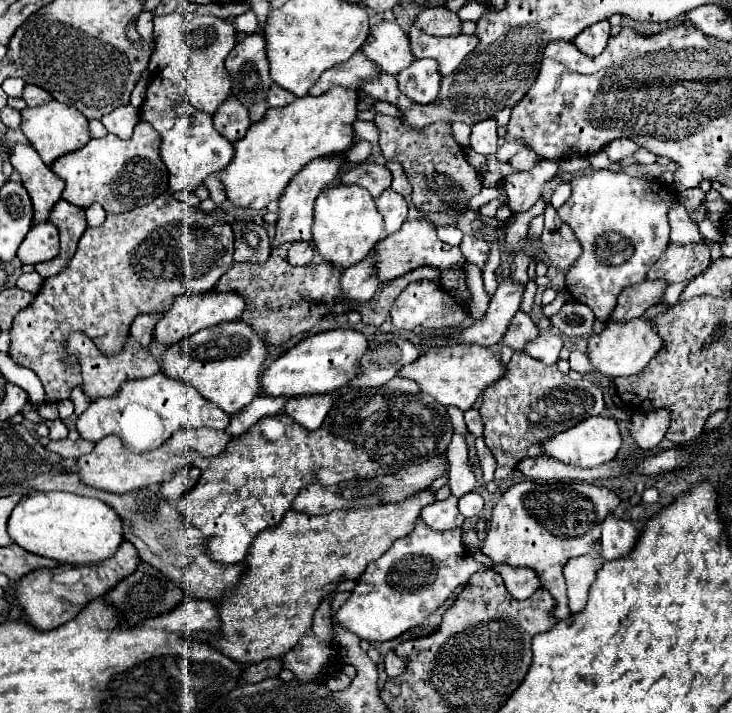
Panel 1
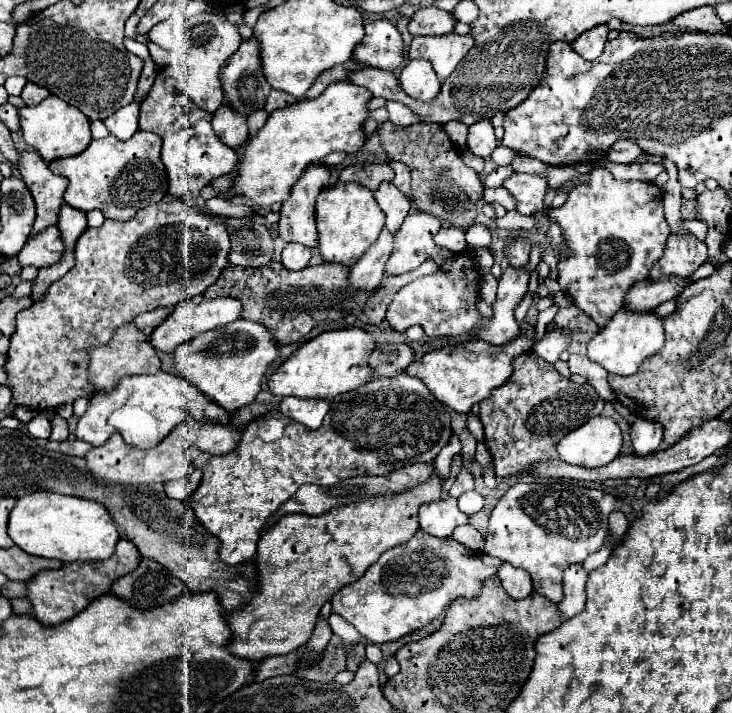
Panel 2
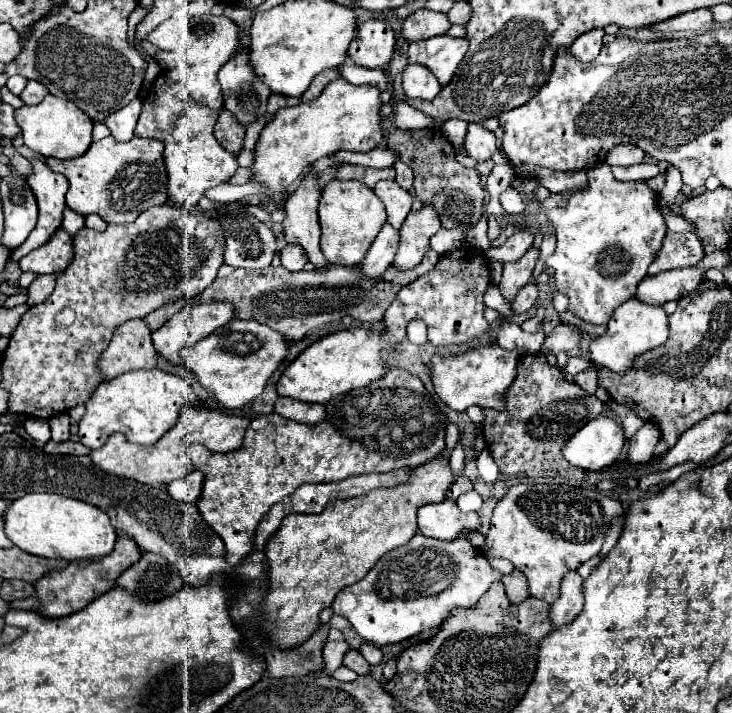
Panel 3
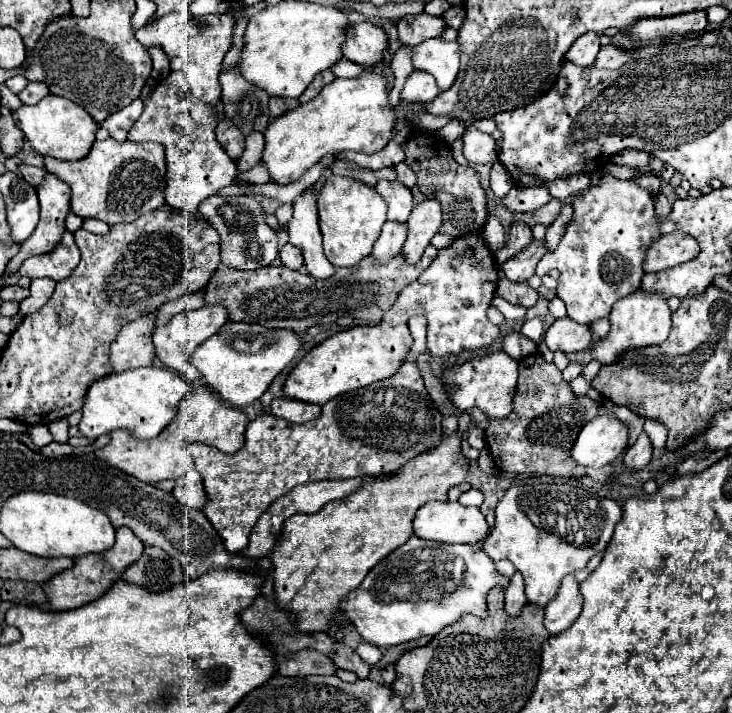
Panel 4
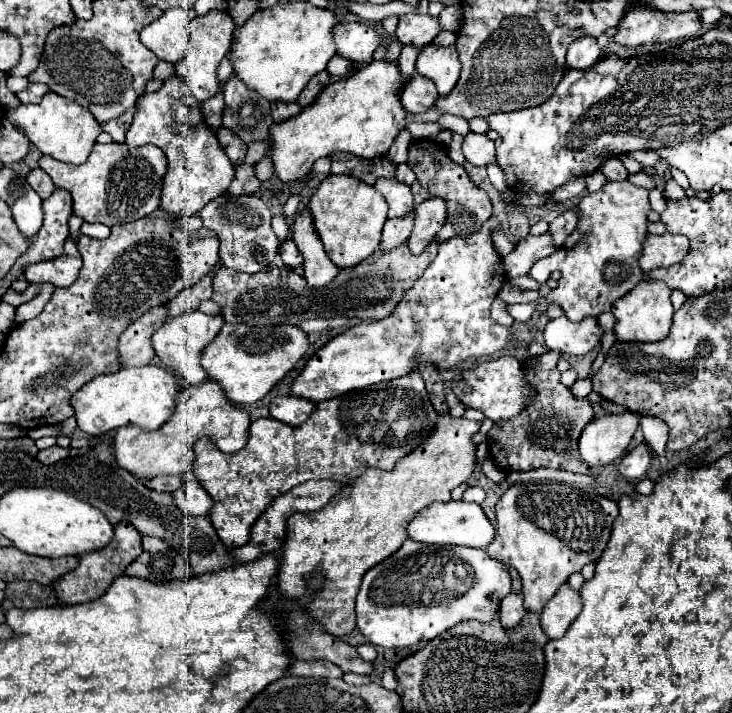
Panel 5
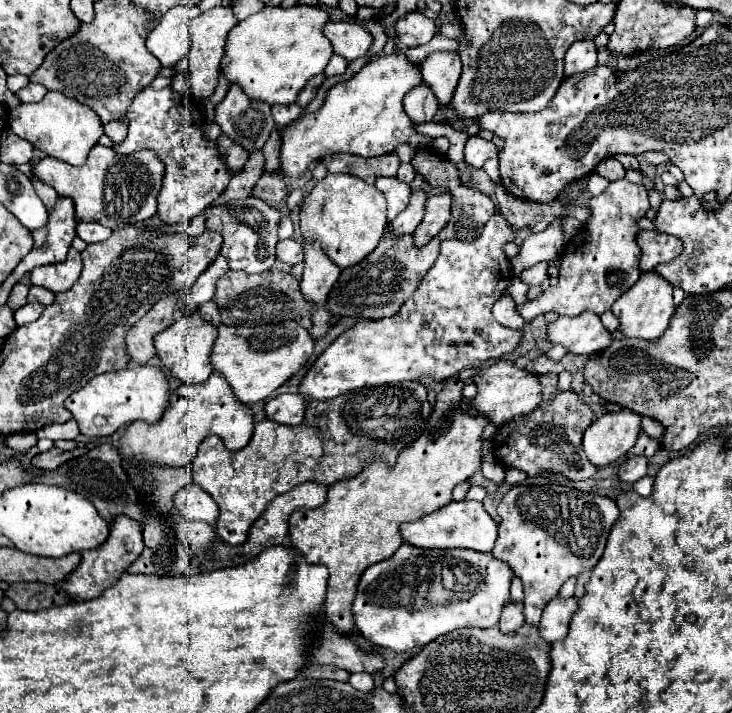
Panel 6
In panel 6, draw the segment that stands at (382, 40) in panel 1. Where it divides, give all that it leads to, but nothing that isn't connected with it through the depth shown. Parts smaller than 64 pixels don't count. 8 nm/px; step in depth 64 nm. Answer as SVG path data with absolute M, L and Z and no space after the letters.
M330 22L324 34L334 46L334 54L340 54L348 62L364 58L372 46L372 34L356 22Z

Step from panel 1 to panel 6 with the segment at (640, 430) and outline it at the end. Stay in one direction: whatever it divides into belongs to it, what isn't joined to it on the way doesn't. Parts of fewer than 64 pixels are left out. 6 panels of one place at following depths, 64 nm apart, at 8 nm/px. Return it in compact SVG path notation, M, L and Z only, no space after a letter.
M632 456L628 460L624 460L618 468L618 476L622 482L630 482L634 484L636 480L640 480L642 476L646 476L646 468L648 468L648 460L646 456Z

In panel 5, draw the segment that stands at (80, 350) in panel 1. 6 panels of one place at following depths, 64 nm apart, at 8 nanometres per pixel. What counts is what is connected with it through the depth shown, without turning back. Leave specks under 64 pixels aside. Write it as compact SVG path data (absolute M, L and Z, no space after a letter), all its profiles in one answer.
M164 306L160 308L152 308L148 310L142 318L138 318L136 322L132 322L120 336L118 340L118 362L122 368L128 368L128 366L148 366L154 358L154 348L152 348L152 334L164 324Z

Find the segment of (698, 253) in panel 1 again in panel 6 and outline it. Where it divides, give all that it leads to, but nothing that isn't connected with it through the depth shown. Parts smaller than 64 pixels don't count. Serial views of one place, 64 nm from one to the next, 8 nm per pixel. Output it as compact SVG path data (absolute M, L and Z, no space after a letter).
M642 230L642 232L638 232L636 242L642 248L642 258L640 258L640 270L642 272L650 272L658 264L672 262L684 250L682 240L678 240L676 236L658 232L658 230L652 230L652 232Z

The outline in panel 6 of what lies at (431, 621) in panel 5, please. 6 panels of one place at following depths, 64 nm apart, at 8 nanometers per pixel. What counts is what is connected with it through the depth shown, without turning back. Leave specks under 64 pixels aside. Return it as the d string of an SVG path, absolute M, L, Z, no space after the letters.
M404 542L392 558L370 566L360 578L358 594L354 600L354 622L360 634L374 646L392 648L394 652L406 652L416 644L426 646L434 638L448 634L460 626L480 626L480 628L494 626L500 618L502 606L510 598L510 580L512 570L508 568L508 564L496 560L492 554L464 548L428 550Z

